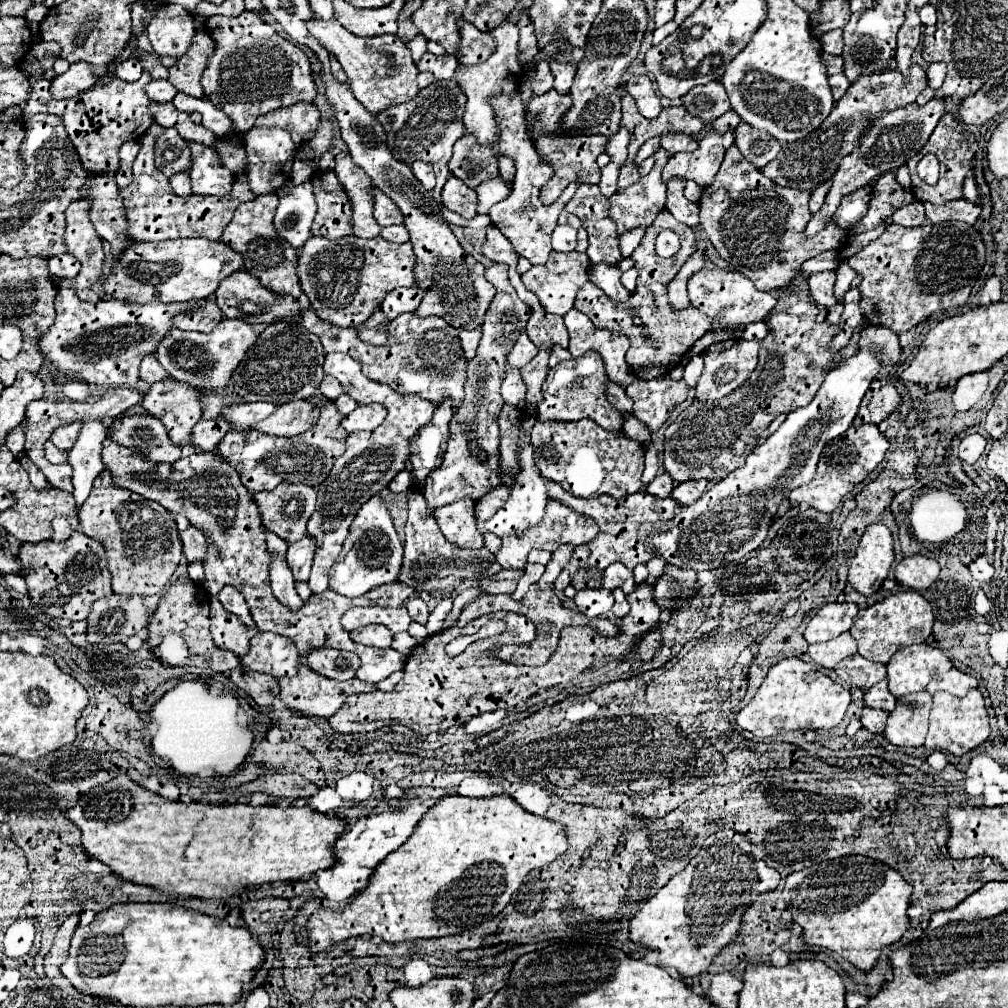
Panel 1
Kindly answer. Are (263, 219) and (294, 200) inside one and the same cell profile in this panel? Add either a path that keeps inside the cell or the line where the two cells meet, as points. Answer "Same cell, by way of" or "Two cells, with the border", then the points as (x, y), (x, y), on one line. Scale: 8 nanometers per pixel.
Two cells, with the border (280, 196), (280, 199), (278, 200), (278, 207), (274, 216), (273, 225), (275, 226), (277, 233), (285, 241), (288, 241), (296, 250), (299, 251)

